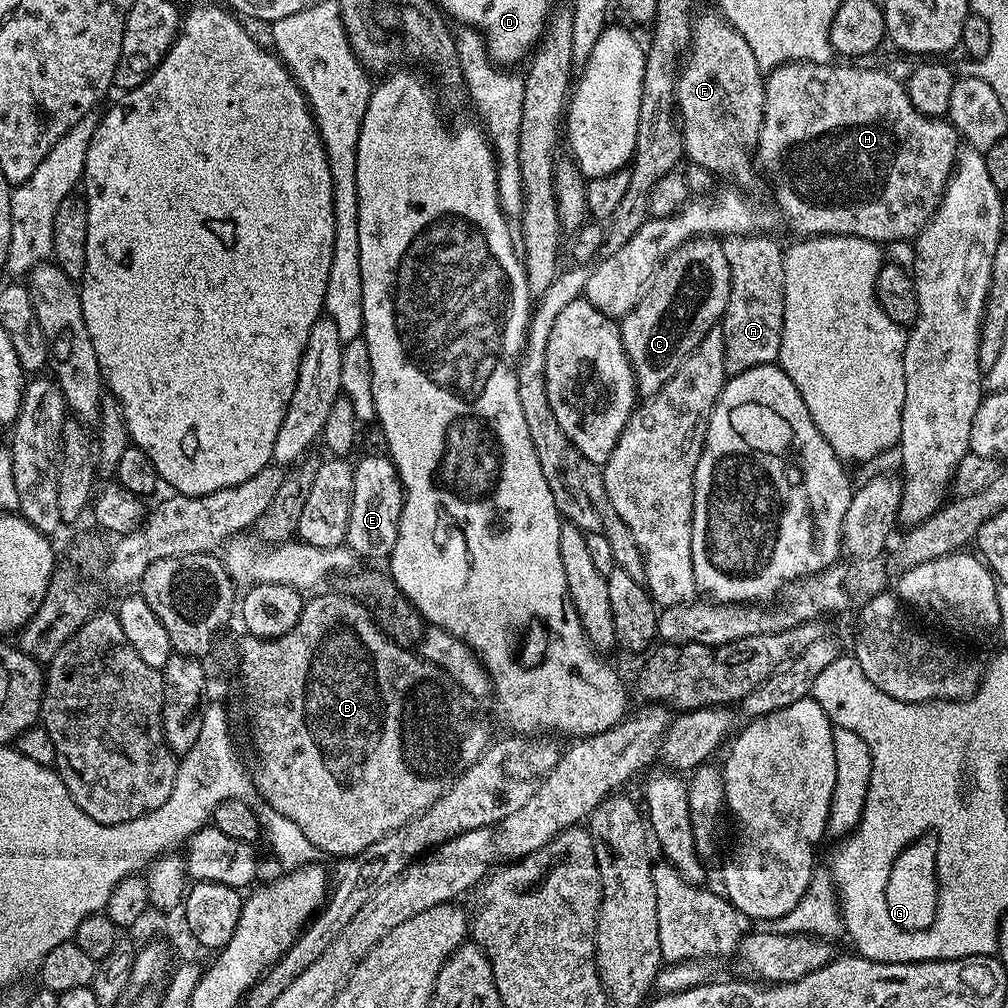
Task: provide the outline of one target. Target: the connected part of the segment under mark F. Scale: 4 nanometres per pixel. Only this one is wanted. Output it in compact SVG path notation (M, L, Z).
M719 11L704 12L695 17L692 26L692 43L676 77L676 112L680 133L684 139L684 155L700 168L716 176L733 176L740 186L752 176L753 153L757 151L762 122L764 121L765 73L754 58L754 50L738 34L738 30Z

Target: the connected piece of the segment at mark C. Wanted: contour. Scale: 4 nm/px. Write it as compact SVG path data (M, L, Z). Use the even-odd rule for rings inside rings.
M695 236L687 240L682 246L678 246L664 259L660 269L653 276L640 301L619 321L622 346L626 350L626 358L632 367L632 373L636 379L636 391L641 397L653 396L690 358L692 351L706 338L710 329L717 327L724 319L724 311L730 298L730 262L726 262L726 253L722 250L719 239L711 236Z

